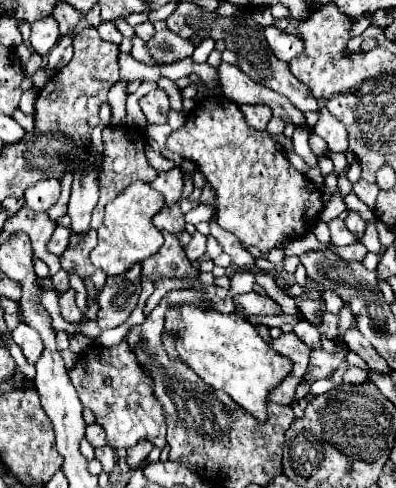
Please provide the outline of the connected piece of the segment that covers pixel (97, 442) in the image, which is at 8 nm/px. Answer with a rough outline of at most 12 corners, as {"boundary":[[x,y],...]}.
{"boundary":[[91,423],[85,427],[85,439],[93,447],[103,447],[105,433],[101,425]]}

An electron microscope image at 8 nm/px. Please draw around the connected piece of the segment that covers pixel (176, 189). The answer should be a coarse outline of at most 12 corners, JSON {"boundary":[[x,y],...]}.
{"boundary":[[169,169],[151,181],[167,205],[181,199],[181,171]]}

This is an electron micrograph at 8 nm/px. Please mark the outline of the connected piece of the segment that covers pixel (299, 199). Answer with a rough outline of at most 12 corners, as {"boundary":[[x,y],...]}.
{"boundary":[[223,95],[167,149],[217,193],[245,249],[301,237],[321,191]]}

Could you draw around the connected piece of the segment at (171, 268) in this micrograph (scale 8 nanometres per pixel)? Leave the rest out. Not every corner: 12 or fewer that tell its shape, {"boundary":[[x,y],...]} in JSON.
{"boundary":[[161,231],[163,247],[147,257],[143,275],[151,279],[187,277],[197,271],[177,237]]}

